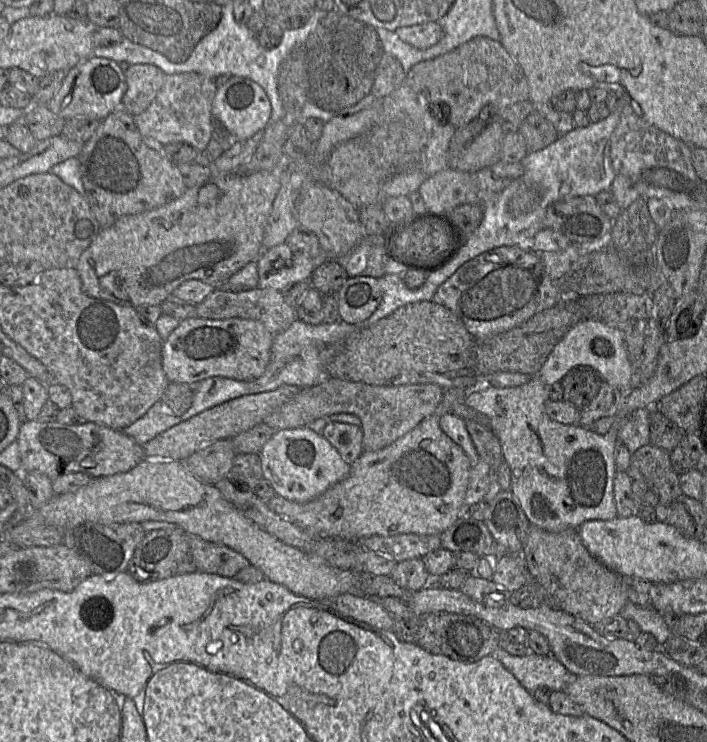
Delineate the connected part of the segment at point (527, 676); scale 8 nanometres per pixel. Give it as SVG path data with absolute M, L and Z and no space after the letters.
M498 649L496 657L531 694L540 687L563 691L577 678L577 675L568 671L551 654L542 656L530 653L527 656L513 656Z

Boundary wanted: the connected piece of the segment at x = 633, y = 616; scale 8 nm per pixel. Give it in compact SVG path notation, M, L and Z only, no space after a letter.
M628 601L619 615L628 620L632 641L643 631L654 635L658 643L663 645L673 634L671 629L668 628L663 615L654 608L641 608Z

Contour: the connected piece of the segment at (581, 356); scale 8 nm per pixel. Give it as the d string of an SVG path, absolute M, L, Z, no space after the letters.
M585 319L573 326L554 347L537 376L549 386L560 382L564 375L578 365L588 365L597 371L603 382L628 392L631 365L628 360L623 334L615 327L598 319Z

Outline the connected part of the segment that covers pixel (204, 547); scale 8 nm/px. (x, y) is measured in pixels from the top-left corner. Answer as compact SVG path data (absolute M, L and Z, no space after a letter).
M196 536L189 538L189 554L197 565L197 571L225 577L234 577L241 569L251 565L239 552Z

